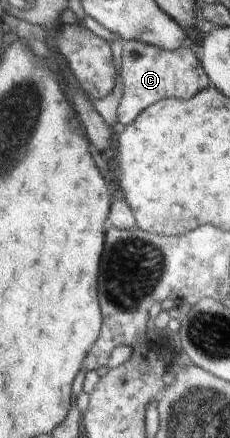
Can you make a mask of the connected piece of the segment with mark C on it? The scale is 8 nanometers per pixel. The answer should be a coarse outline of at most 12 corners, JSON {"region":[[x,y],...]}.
{"region":[[123,40],[124,128],[149,105],[210,87],[192,44]]}

